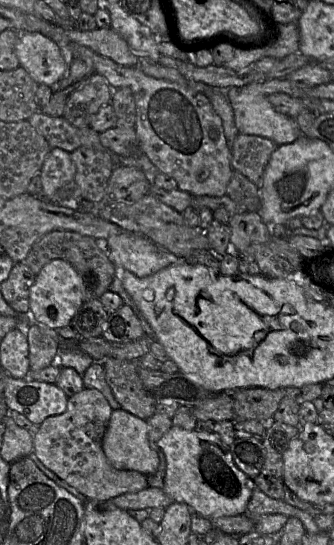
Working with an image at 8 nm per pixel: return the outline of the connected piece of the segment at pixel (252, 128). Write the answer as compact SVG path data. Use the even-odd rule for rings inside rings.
M259 83L224 90L233 109L235 125L239 133L268 138L277 145L289 144L301 136L296 120L274 109L267 96L259 93Z

